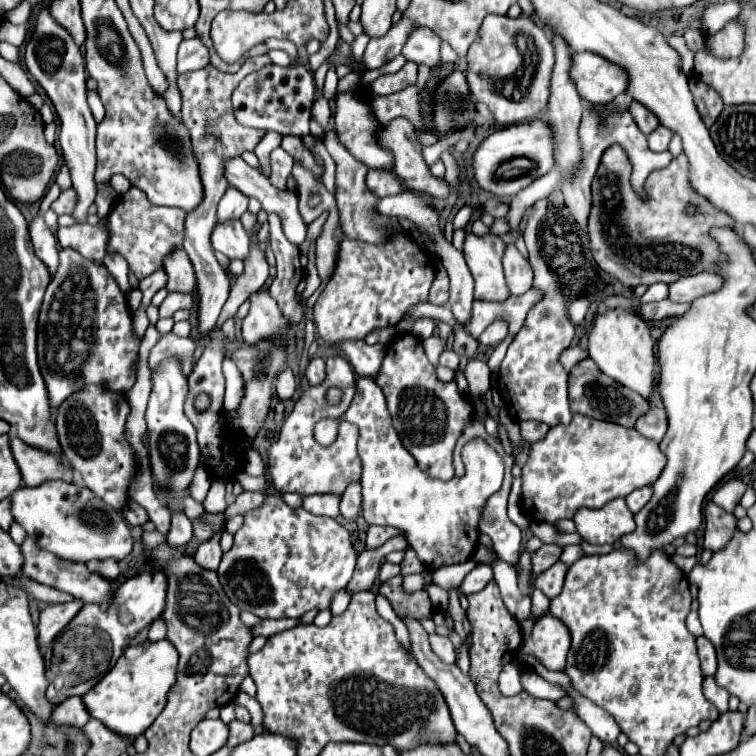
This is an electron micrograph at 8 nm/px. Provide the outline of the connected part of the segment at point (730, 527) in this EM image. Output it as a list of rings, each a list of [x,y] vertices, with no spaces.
[[[713,501],[705,507],[705,535],[703,547],[711,551],[719,551],[733,537],[737,529],[737,519],[733,513],[727,513],[723,507],[717,507]]]

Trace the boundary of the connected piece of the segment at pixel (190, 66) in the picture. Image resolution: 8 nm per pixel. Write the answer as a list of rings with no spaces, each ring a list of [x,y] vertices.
[[[199,37],[195,39],[183,39],[179,45],[179,53],[177,53],[177,71],[185,73],[185,71],[195,71],[201,67],[209,65],[209,51],[207,47],[201,43]]]

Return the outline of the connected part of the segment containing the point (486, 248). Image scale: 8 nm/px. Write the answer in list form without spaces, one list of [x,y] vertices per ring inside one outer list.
[[[467,233],[465,237],[465,261],[475,279],[475,299],[481,301],[505,301],[509,297],[501,257],[505,243],[497,235],[477,237]]]

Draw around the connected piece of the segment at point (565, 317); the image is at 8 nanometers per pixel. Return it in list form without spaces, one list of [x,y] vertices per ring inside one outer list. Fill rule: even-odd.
[[[546,200],[534,204],[524,231],[524,241],[529,249],[529,263],[533,267],[533,289],[541,291],[541,303],[529,311],[521,331],[515,341],[509,345],[507,355],[501,363],[501,371],[497,377],[497,391],[503,397],[505,409],[515,421],[541,421],[549,427],[559,423],[571,423],[571,409],[567,397],[567,371],[563,369],[559,357],[575,339],[575,325],[569,319],[567,301],[561,293],[557,279],[551,275],[547,263],[541,257],[541,247],[538,244],[539,224],[547,216]]]

